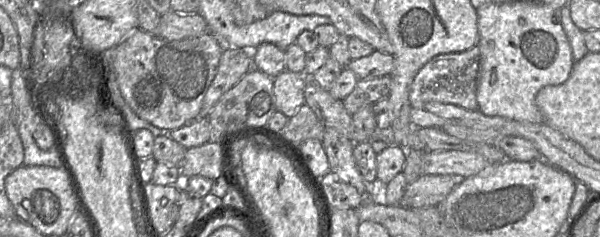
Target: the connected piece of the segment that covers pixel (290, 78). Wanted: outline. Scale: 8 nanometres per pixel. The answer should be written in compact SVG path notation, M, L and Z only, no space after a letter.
M284 70L278 76L273 78L273 92L275 96L275 106L277 111L282 112L288 118L294 116L297 113L299 108L305 103L304 89L306 85L306 78L311 78L311 77L306 77L304 73L298 74L298 73L290 72L288 70Z

